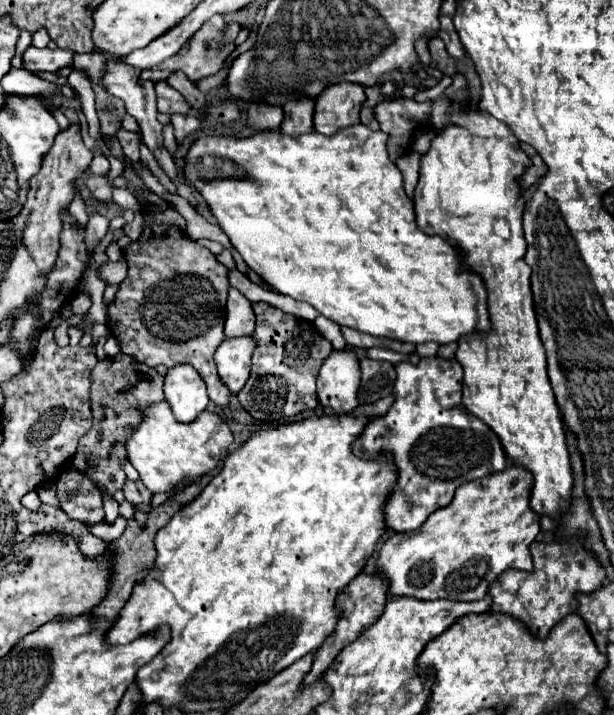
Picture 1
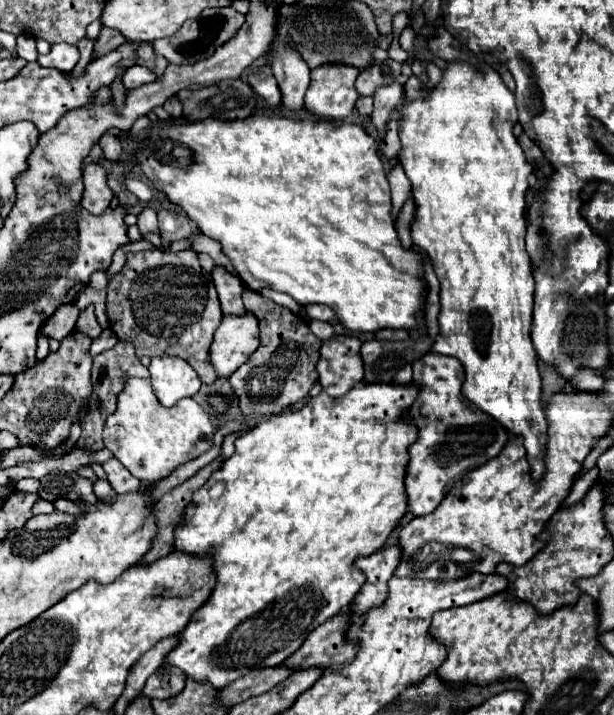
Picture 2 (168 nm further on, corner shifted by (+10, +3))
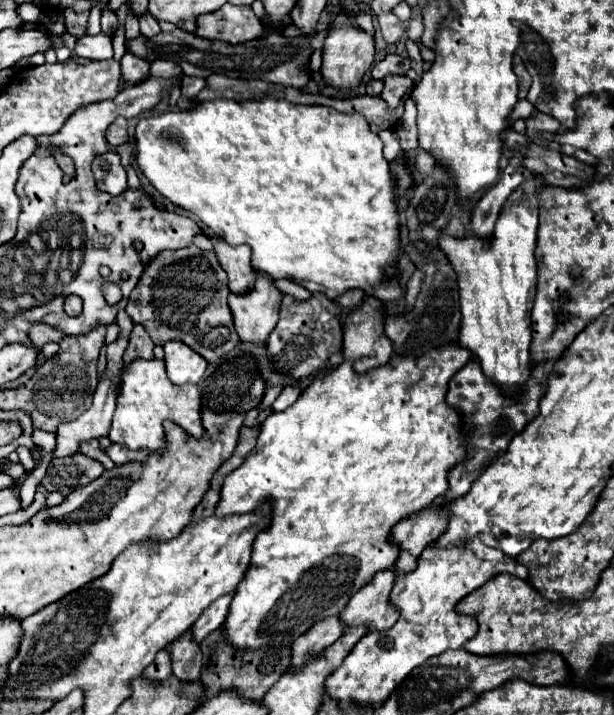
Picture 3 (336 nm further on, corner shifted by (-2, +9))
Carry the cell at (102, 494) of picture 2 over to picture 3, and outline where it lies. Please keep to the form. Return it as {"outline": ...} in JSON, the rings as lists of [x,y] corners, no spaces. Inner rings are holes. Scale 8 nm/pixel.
{"outline":[[[88,441],[88,443],[82,443],[80,445],[80,451],[82,453],[86,453],[86,456],[91,457],[93,459],[98,459],[106,469],[112,469],[114,467],[114,463],[112,463],[112,459],[100,449],[100,443],[98,441]]]}

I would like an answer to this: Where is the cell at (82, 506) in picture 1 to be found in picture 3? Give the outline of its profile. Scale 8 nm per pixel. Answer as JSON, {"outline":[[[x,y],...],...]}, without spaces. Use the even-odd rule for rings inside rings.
{"outline":[[[74,453],[74,455],[68,455],[68,457],[54,459],[40,485],[48,493],[56,491],[56,493],[66,497],[76,487],[98,479],[102,473],[104,473],[104,467],[102,467],[100,461],[90,459],[82,453]]]}

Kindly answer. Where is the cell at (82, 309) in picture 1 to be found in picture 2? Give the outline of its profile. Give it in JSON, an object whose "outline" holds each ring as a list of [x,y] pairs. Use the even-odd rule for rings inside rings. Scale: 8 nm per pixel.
{"outline":[[[68,303],[68,305],[60,305],[56,309],[56,313],[44,323],[42,327],[42,333],[46,337],[56,337],[58,341],[64,339],[76,325],[76,319],[78,319],[78,313],[80,309],[74,305],[74,303]]]}

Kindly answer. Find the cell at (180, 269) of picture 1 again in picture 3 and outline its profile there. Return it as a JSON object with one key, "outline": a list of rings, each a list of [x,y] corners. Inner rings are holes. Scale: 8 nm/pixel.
{"outline":[[[188,245],[176,251],[162,251],[144,269],[140,283],[134,287],[126,313],[134,323],[142,325],[156,345],[166,341],[182,341],[198,351],[208,363],[232,351],[240,337],[232,323],[232,311],[226,303],[228,281],[214,251],[202,251]]]}

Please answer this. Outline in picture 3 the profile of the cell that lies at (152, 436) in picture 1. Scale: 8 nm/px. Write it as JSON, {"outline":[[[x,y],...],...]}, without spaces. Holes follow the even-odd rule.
{"outline":[[[134,359],[122,375],[120,395],[116,403],[116,413],[110,429],[110,439],[114,443],[122,443],[130,449],[146,447],[150,453],[160,453],[164,449],[164,429],[162,423],[166,419],[178,423],[184,431],[194,437],[202,435],[200,421],[200,391],[196,385],[174,385],[170,383],[164,367],[164,359]]]}

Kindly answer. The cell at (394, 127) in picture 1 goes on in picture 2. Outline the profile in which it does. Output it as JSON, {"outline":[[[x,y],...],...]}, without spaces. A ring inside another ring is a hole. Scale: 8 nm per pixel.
{"outline":[[[392,83],[392,85],[380,87],[374,93],[374,113],[372,113],[370,119],[372,119],[372,125],[376,127],[380,139],[386,133],[386,123],[388,123],[392,107],[400,105],[402,99],[404,99],[404,89],[400,87],[400,83]]]}

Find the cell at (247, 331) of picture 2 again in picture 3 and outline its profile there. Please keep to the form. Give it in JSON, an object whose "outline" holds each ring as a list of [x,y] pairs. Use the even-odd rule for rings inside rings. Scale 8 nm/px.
{"outline":[[[256,271],[252,289],[244,295],[228,295],[228,305],[234,315],[234,325],[242,341],[266,341],[278,321],[278,311],[284,293],[274,287],[268,275]]]}

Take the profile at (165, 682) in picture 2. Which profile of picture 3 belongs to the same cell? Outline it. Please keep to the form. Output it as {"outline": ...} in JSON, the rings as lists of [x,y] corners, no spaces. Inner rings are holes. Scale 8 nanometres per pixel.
{"outline":[[[186,631],[180,639],[170,645],[172,651],[172,673],[184,681],[198,679],[202,667],[200,645],[192,639],[192,631]]]}

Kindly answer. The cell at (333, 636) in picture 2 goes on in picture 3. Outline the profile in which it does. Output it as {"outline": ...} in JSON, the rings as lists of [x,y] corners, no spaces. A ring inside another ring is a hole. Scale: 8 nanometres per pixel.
{"outline":[[[396,567],[378,571],[346,605],[340,613],[346,627],[366,625],[370,631],[388,631],[398,621],[398,611],[390,603],[390,591],[394,587]]]}

